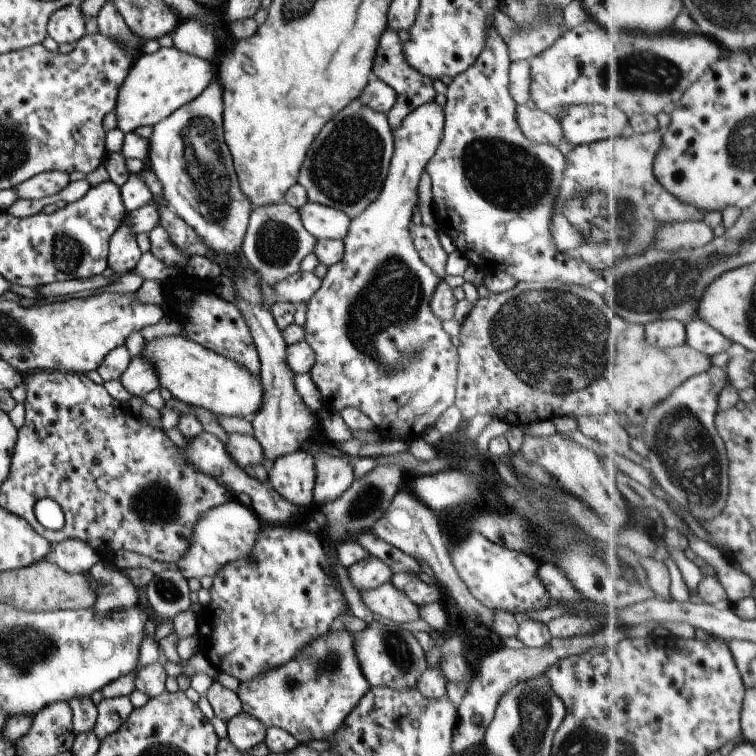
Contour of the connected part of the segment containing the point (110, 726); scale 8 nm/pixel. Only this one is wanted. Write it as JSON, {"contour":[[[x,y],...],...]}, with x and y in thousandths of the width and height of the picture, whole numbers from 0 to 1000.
{"contour":[[[171,921],[136,923],[128,934],[130,947],[123,963],[124,971],[132,979],[151,971],[172,947],[175,938],[176,931]]]}

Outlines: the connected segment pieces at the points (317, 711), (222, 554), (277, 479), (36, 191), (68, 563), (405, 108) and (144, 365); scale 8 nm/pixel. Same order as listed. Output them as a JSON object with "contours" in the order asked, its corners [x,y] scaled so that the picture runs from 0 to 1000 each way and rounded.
{"contours":[[[[443,827],[437,835],[410,852],[405,852],[384,876],[370,884],[357,884],[341,892],[331,902],[316,902],[312,917],[324,943],[332,944],[344,952],[352,962],[374,963],[381,971],[392,976],[396,983],[403,984],[413,979],[429,979],[439,974],[455,958],[458,947],[471,937],[476,923],[487,915],[491,907],[484,902],[476,876],[468,862],[468,844],[466,836],[455,828]]],[[[311,659],[294,669],[278,672],[275,677],[270,677],[257,701],[254,701],[254,712],[251,712],[251,725],[249,730],[233,743],[235,754],[241,757],[243,765],[261,765],[267,762],[283,762],[288,754],[296,751],[304,743],[312,743],[317,738],[328,738],[331,730],[336,728],[339,712],[347,701],[347,690],[339,683],[333,671],[320,668]]],[[[402,595],[376,602],[356,618],[356,639],[381,664],[394,671],[414,672],[417,614],[414,603]]],[[[61,226],[38,235],[17,251],[22,265],[45,265],[71,259],[93,241],[93,231],[89,228]]],[[[90,713],[70,722],[66,741],[85,757],[114,761],[124,746],[135,741],[135,737],[106,714]]],[[[511,36],[505,50],[503,50],[503,56],[500,56],[495,85],[492,85],[495,102],[500,102],[505,108],[517,114],[519,119],[524,120],[524,134],[520,142],[512,148],[517,172],[529,169],[532,161],[534,161],[534,153],[540,153],[553,140],[570,136],[578,126],[577,120],[574,120],[574,114],[571,114],[574,106],[566,103],[566,101],[558,101],[553,93],[548,93],[537,82],[537,74],[532,69],[532,57],[526,50],[526,44]]],[[[190,471],[175,472],[169,487],[164,489],[157,503],[180,532],[196,519],[213,512],[206,487]]]]}

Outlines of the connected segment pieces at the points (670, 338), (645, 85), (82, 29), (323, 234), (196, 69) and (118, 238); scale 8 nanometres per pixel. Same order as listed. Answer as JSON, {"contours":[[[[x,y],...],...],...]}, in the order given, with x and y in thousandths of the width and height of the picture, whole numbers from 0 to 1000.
{"contours":[[[[876,422],[854,431],[857,452],[873,460],[894,460],[910,452],[910,434],[897,422]]],[[[776,26],[698,79],[702,130],[712,146],[729,152],[741,142],[775,136],[820,142],[833,156],[840,151],[889,152],[915,112],[964,70],[934,45],[893,41],[854,50],[847,42],[800,40],[787,26]]],[[[97,5],[74,13],[66,21],[62,42],[78,60],[98,60],[115,46],[111,16]]],[[[406,266],[394,280],[402,302],[415,315],[454,319],[460,310],[464,288],[452,279]]],[[[212,62],[208,69],[201,71],[184,69],[169,94],[169,101],[159,111],[159,122],[156,122],[153,143],[151,143],[153,161],[156,161],[153,167],[164,177],[175,175],[185,167],[204,167],[239,140],[249,138],[257,130],[262,130],[272,119],[275,111],[286,103],[287,99],[280,94],[279,82],[272,82],[272,79],[259,77],[259,74],[251,74],[251,71],[243,71],[235,63]]],[[[160,296],[146,313],[142,348],[151,361],[167,362],[183,349],[188,335],[180,321],[180,311],[169,296]]]]}

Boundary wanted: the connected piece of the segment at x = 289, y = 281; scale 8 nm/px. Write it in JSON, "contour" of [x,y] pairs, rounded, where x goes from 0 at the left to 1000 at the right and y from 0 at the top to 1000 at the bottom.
{"contour":[[[394,358],[362,378],[370,396],[389,401],[407,399],[421,386],[426,372],[414,360]]]}

